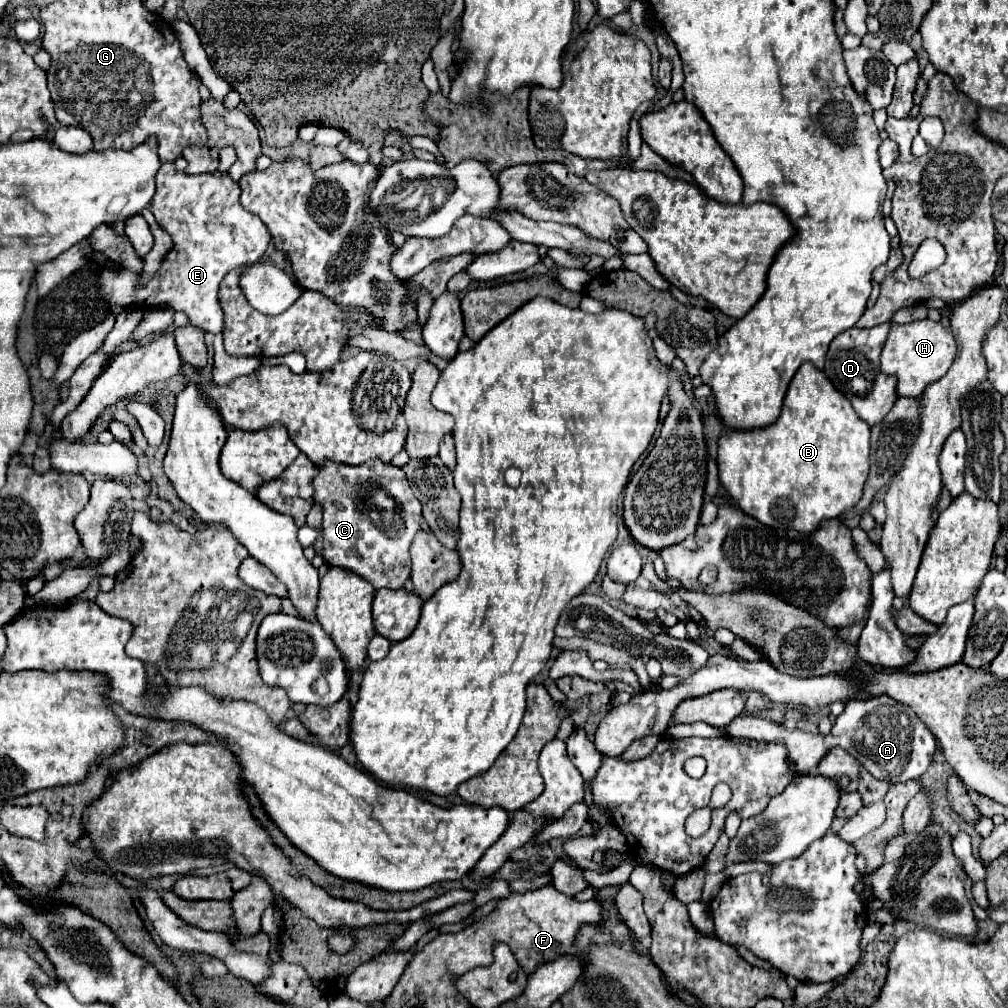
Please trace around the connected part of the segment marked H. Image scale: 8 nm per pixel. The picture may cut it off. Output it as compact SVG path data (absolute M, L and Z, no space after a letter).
M914 320L908 324L894 324L882 348L882 370L898 378L898 394L918 398L928 384L942 378L956 358L956 340L948 326L932 320Z

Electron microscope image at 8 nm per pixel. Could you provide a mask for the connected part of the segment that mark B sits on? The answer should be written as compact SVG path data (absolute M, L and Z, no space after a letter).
M802 364L798 368L798 372L794 374L792 382L790 382L790 388L788 388L788 394L786 394L786 400L784 400L784 406L782 406L782 414L780 418L772 424L772 426L766 426L766 428L758 428L758 430L724 430L722 436L720 436L720 442L718 442L718 472L720 472L720 482L724 486L724 490L730 494L730 498L734 500L734 504L738 508L742 508L746 514L750 514L752 518L756 518L758 522L770 526L770 528L792 528L796 532L814 532L816 526L826 520L826 518L840 518L842 514L846 514L852 506L858 504L858 500L862 498L862 488L864 488L864 482L868 478L868 472L870 472L870 426L854 414L852 410L852 404L848 402L848 398L844 398L842 392L838 392L832 382L828 382L826 374L822 370L818 370L814 364Z

